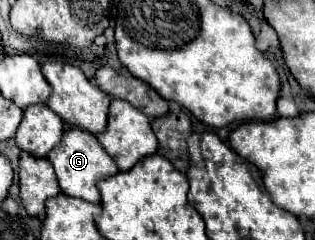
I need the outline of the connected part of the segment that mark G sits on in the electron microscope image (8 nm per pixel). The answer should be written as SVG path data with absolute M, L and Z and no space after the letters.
M71 127L63 133L63 139L61 143L47 155L47 159L51 161L53 169L55 169L55 175L57 175L57 181L59 181L59 187L65 195L71 195L71 197L79 197L79 199L85 199L89 203L99 203L101 197L99 197L99 189L97 189L97 181L99 177L105 177L105 175L115 175L119 169L113 161L113 157L109 157L105 153L105 149L99 145L97 137L93 133L87 133L79 127Z

